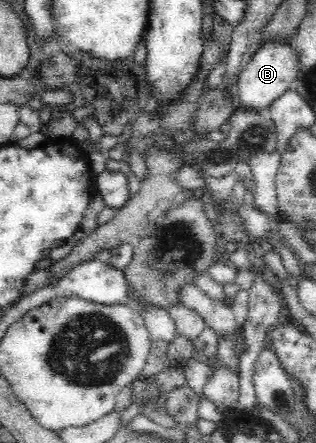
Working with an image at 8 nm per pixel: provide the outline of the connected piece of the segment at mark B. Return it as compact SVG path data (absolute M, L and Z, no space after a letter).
M269 40L262 42L259 50L253 54L247 66L241 72L238 84L238 98L245 109L267 109L275 99L295 81L299 74L299 57L287 40Z

